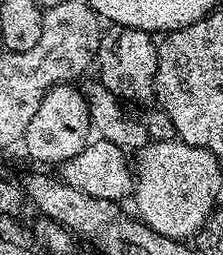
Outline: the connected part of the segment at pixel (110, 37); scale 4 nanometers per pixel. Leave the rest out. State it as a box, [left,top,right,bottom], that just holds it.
[94,25,157,105]

